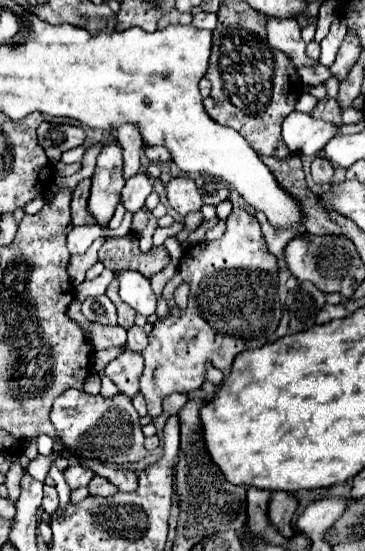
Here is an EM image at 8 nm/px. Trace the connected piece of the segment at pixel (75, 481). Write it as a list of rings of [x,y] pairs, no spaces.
[[[72,464],[64,470],[64,476],[66,476],[68,486],[74,490],[74,488],[80,488],[80,486],[88,486],[88,482],[94,476],[94,470],[90,470],[86,466],[80,466],[80,464]]]

